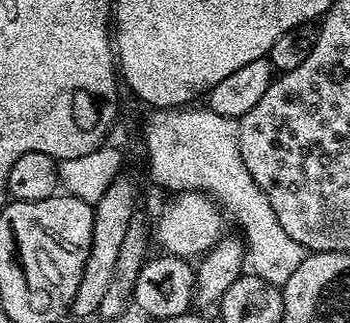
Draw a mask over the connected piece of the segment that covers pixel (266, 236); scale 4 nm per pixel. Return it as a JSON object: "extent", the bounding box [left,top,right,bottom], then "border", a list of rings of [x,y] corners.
{"extent":[141,108,307,284],"border":[[[208,108],[191,109],[158,109],[150,111],[146,118],[141,140],[152,180],[173,194],[200,191],[213,197],[231,218],[233,216],[241,224],[250,271],[272,284],[285,284],[305,260],[307,250],[283,230],[267,194],[260,190],[244,165],[243,154],[239,151],[237,121],[215,114]]]}

